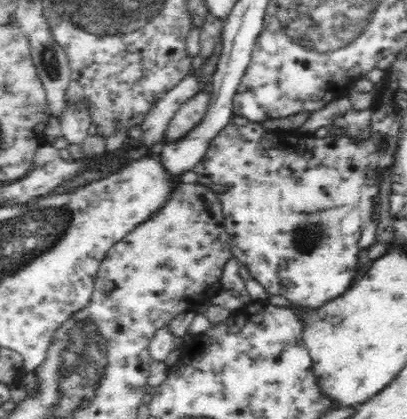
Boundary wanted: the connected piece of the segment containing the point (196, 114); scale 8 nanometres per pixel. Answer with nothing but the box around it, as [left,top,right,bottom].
[164,90,209,141]

